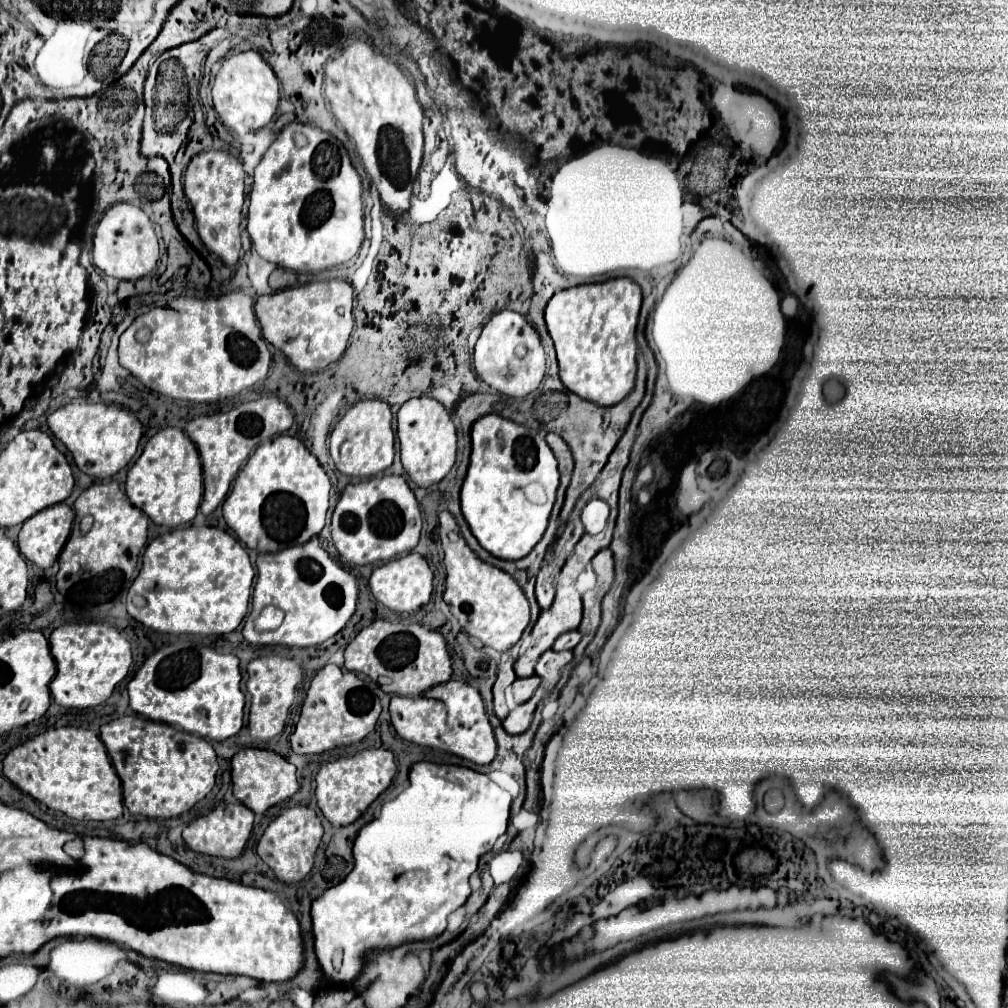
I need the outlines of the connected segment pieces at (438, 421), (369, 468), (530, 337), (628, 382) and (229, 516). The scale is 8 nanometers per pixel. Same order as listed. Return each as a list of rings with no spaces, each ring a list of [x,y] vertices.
[[[416,397],[398,409],[396,419],[400,457],[408,477],[418,487],[432,487],[440,483],[456,463],[456,427],[444,405],[432,397]]]
[[[360,401],[346,411],[330,435],[330,457],[336,469],[348,477],[372,477],[392,465],[394,459],[394,431],[392,411],[384,401]]]
[[[506,309],[496,313],[482,329],[474,347],[474,369],[476,375],[498,393],[522,399],[536,391],[542,383],[546,373],[546,353],[532,325],[520,313]]]
[[[626,277],[558,291],[546,307],[548,333],[554,341],[560,379],[578,397],[612,407],[634,389],[636,323],[642,303],[640,287]]]
[[[276,435],[262,443],[238,473],[222,509],[226,525],[258,553],[276,553],[310,541],[326,525],[330,479],[318,459],[290,435]]]

